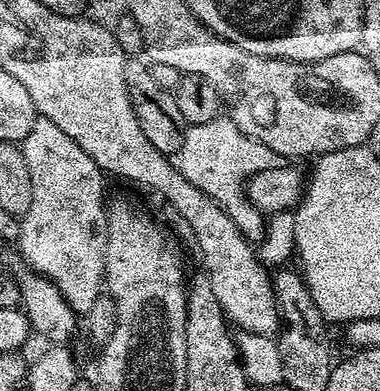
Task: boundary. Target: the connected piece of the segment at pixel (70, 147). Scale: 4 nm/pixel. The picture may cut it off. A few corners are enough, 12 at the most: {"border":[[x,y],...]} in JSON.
{"border":[[56,123],[20,144],[16,246],[75,313],[103,296],[104,174]]}

